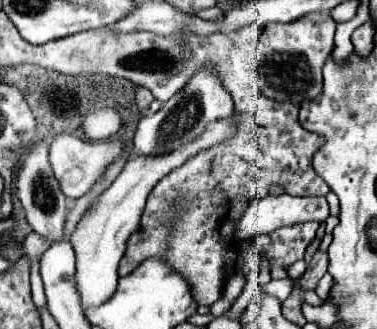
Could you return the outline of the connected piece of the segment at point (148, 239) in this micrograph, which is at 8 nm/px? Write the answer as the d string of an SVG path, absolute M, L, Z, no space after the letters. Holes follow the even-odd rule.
M251 87L233 93L233 101L237 131L231 143L201 153L211 165L207 177L205 169L197 169L191 157L183 167L171 171L171 175L157 183L147 199L141 227L127 243L119 277L129 275L149 257L161 257L173 271L187 279L197 305L211 307L223 293L227 269L223 255L251 199L265 197L271 183L283 185L289 195L327 195L331 191L311 163L323 139L299 125L299 109L291 101L279 103L267 99L261 91ZM171 211L177 211L177 215L173 225L167 225Z

